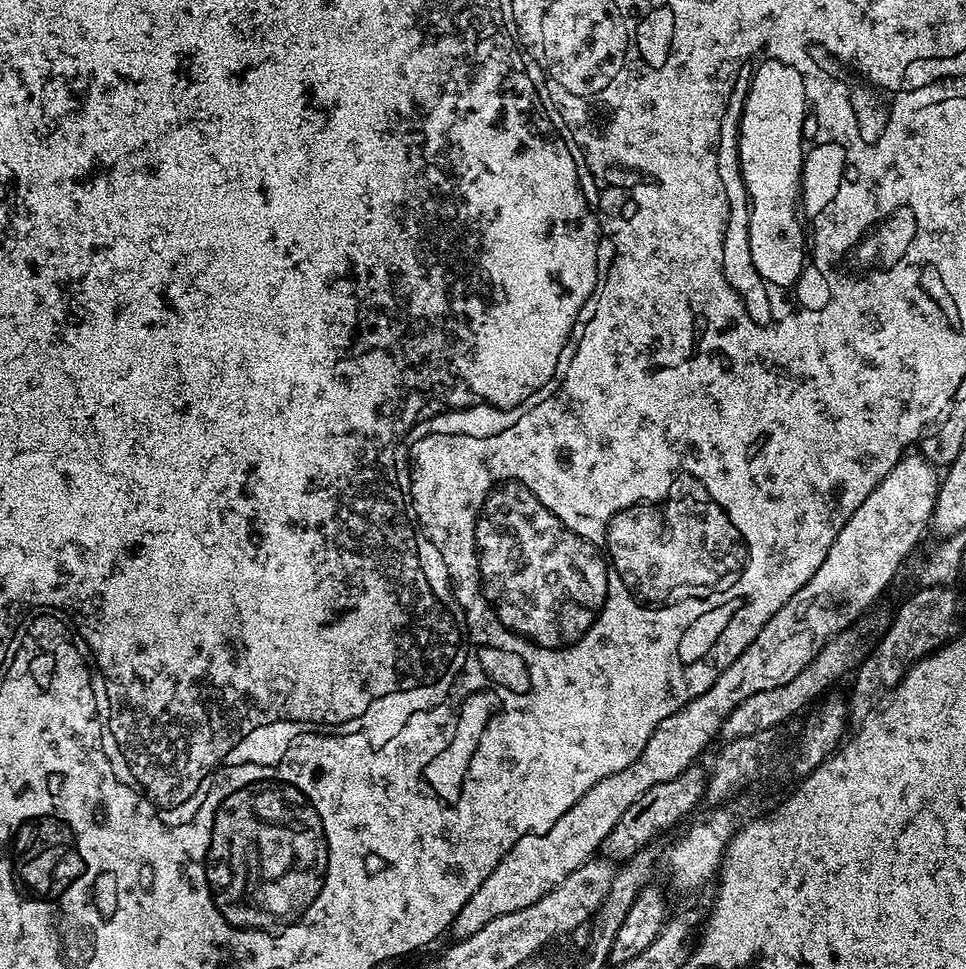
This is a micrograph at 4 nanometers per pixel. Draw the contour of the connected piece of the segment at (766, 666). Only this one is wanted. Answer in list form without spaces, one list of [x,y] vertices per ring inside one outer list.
[[[912,455],[903,456],[894,470],[878,482],[866,502],[862,502],[846,526],[842,526],[810,582],[806,582],[806,586],[802,586],[802,590],[762,626],[758,638],[722,670],[706,694],[694,698],[682,710],[663,720],[646,742],[646,750],[642,750],[640,757],[626,766],[626,770],[610,774],[610,778],[602,778],[602,782],[590,786],[590,790],[582,794],[579,802],[566,810],[548,832],[524,836],[505,854],[502,862],[494,866],[490,878],[478,886],[470,902],[458,910],[450,929],[456,940],[470,938],[470,934],[478,934],[486,922],[534,906],[538,898],[553,892],[566,877],[574,874],[574,870],[599,853],[606,834],[618,826],[622,814],[626,814],[650,786],[678,778],[699,761],[696,759],[700,751],[712,739],[717,739],[724,719],[738,702],[746,702],[750,694],[762,694],[762,690],[774,690],[774,686],[798,678],[832,637],[853,627],[852,623],[887,590],[904,559],[915,550],[920,535],[929,531],[941,477],[931,460],[923,455]]]

